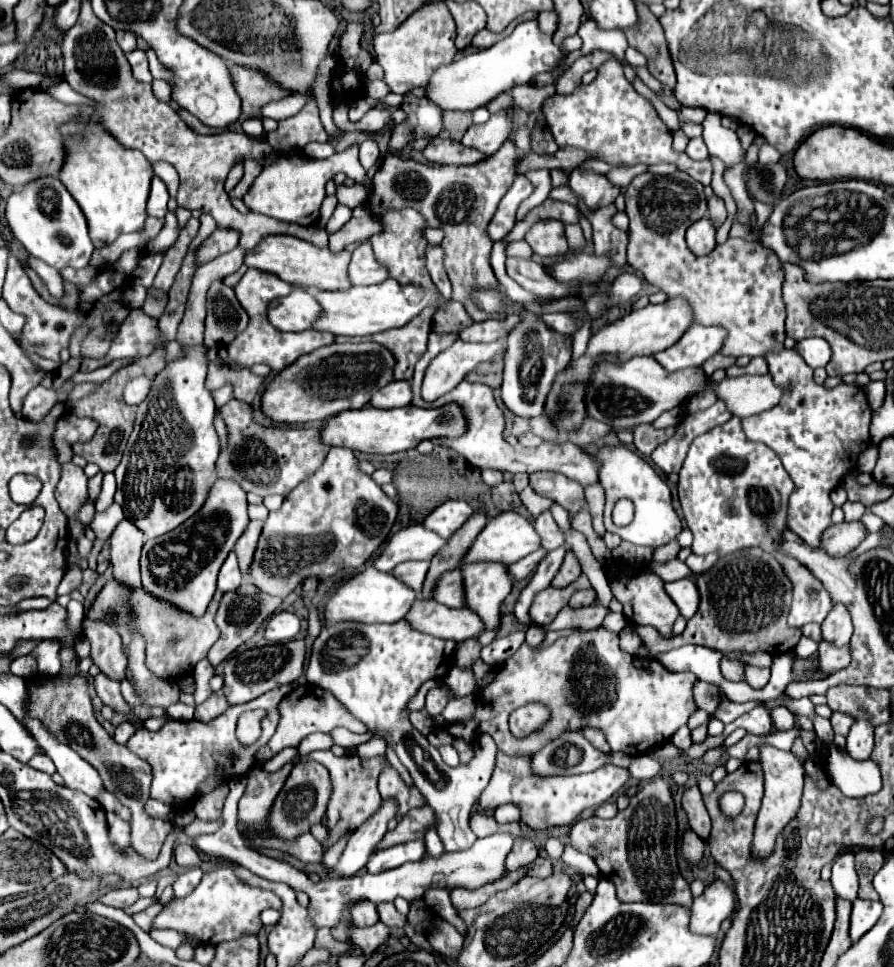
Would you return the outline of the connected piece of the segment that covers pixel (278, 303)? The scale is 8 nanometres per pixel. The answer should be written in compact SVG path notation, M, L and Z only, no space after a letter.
M293 291L283 299L275 299L267 307L269 323L279 331L305 331L311 329L321 307L311 293Z

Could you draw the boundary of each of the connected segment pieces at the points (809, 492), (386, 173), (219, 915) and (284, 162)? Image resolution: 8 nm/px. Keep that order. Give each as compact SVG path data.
M793 349L781 353L769 353L769 375L785 389L781 403L761 415L751 415L741 421L745 435L751 441L765 443L771 447L789 477L793 479L793 495L789 495L787 527L797 533L809 547L819 547L821 533L831 525L833 503L829 493L839 481L857 469L857 457L869 447L869 423L871 407L865 393L857 385L841 383L837 387L817 385L813 381L813 369Z
M507 139L495 155L469 167L427 165L413 159L401 159L399 155L387 155L387 161L383 161L381 169L373 177L373 189L365 203L373 217L383 217L387 211L411 207L423 215L427 227L439 227L445 231L443 267L453 285L453 299L463 303L471 319L507 319L507 313L485 315L485 311L477 311L477 307L473 307L473 299L469 299L469 287L499 287L489 263L493 241L489 239L485 227L491 221L499 199L515 179L517 157L517 147L511 139Z
M223 867L203 875L197 889L187 897L173 897L163 911L153 919L151 929L175 929L203 945L217 945L223 941L239 939L241 935L257 935L263 927L259 915L263 909L281 909L281 899L273 891L255 889L239 881L237 875Z
M351 145L341 153L335 153L327 159L303 159L303 157L277 157L277 161L261 171L249 191L243 195L243 203L253 213L269 215L277 221L297 223L297 225L313 225L319 219L319 207L325 199L325 183L337 171L355 171L355 181L371 187L371 181L365 181L365 169L359 163L359 145Z

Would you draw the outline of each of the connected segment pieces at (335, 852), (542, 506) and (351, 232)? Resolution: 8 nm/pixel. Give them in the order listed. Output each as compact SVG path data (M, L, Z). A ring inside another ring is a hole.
M347 831L347 835L343 835L337 843L333 843L333 845L331 845L331 849L325 853L325 861L323 861L323 865L325 865L327 869L331 869L331 867L335 867L335 865L337 865L337 859L341 857L341 851L345 849L345 843L347 843L349 835L351 835L351 831Z
M531 487L523 489L523 491L519 493L519 497L521 497L521 501L523 501L525 509L529 511L529 515L531 515L533 519L535 519L537 515L541 515L541 511L549 511L549 509L551 509L551 505L553 505L553 499L547 499L547 497L537 495Z
M371 215L353 217L353 219L349 219L349 223L345 223L345 227L341 227L333 235L329 235L329 247L333 247L333 251L343 251L347 245L367 241L381 231L383 231L381 221L373 219Z

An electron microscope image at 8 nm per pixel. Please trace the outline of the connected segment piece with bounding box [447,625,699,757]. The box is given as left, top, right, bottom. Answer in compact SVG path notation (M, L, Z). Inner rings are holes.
M603 625L597 629L575 629L571 635L557 639L551 647L543 651L535 651L527 643L519 647L519 651L505 661L503 667L495 671L495 679L481 695L477 697L477 711L473 719L459 721L447 725L447 731L453 737L461 737L467 743L475 741L481 733L489 733L499 751L507 755L535 755L549 741L559 737L565 729L585 729L599 727L605 731L611 751L623 751L627 755L645 755L651 747L671 739L671 735L687 725L689 717L699 709L693 699L693 685L697 677L693 673L671 673L653 657L635 657L619 647L617 633L605 629ZM531 701L545 703L551 709L551 721L539 731L529 735L527 739L515 739L507 727L507 717L521 705Z

